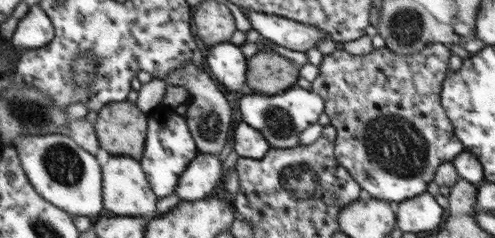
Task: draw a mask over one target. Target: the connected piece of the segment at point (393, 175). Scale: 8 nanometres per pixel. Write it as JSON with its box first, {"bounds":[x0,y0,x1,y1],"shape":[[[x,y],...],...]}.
{"bounds":[311,44,464,206],"shape":[[[430,44],[409,55],[395,53],[384,46],[365,55],[335,50],[323,56],[318,67],[319,76],[311,83],[311,91],[324,99],[325,115],[329,116],[330,124],[337,131],[334,142],[337,161],[349,171],[365,196],[389,201],[396,206],[403,200],[427,192],[429,184],[434,181],[437,166],[453,161],[464,151],[440,100],[448,75],[448,57],[452,55],[446,46]]]}

